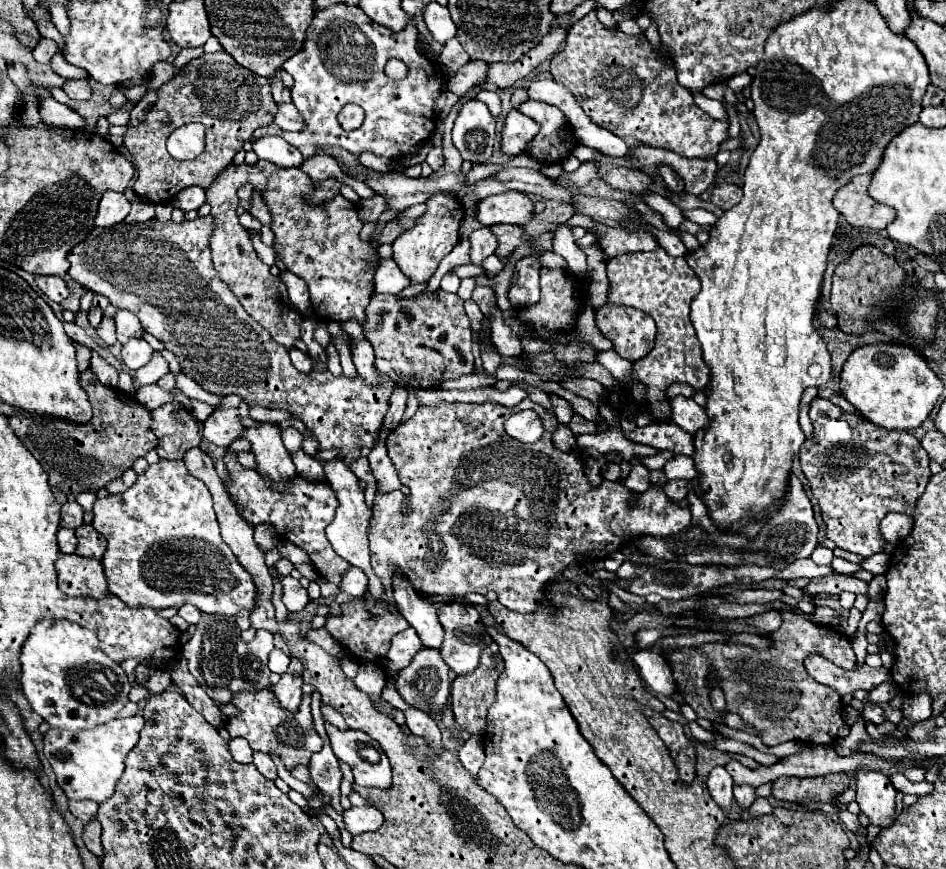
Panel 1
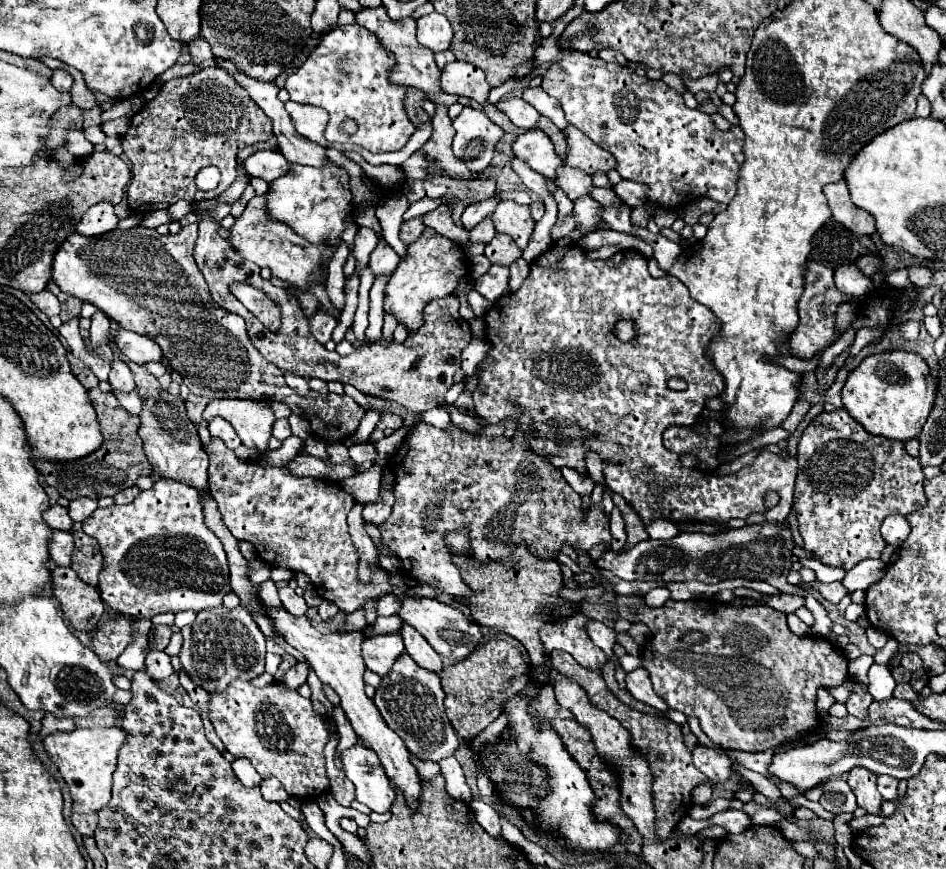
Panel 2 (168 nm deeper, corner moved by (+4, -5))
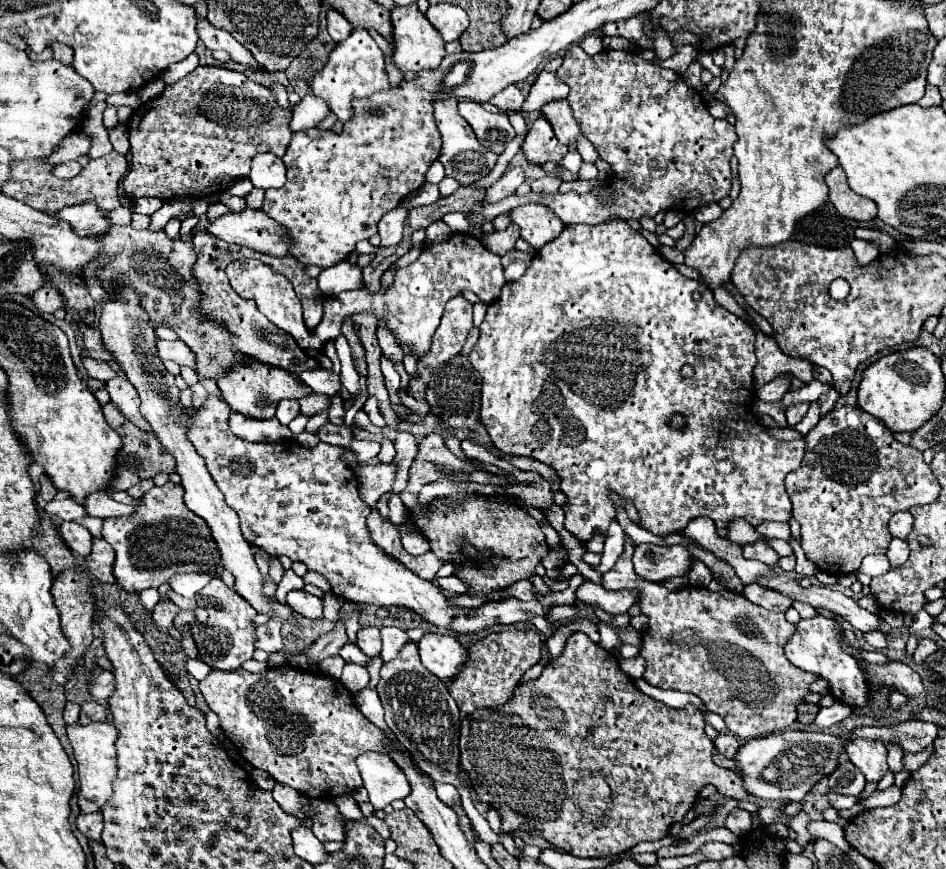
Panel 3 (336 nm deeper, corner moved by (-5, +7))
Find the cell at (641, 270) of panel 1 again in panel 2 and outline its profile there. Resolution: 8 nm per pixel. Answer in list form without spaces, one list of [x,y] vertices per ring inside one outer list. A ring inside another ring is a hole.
[[[566,245],[566,247],[552,247],[548,249],[544,255],[540,255],[534,263],[532,263],[532,269],[530,269],[530,275],[526,277],[524,285],[520,287],[520,291],[512,293],[512,295],[502,295],[494,305],[492,309],[486,313],[484,317],[486,321],[486,337],[492,345],[490,353],[488,353],[488,359],[484,363],[480,363],[480,377],[478,377],[478,387],[474,389],[474,403],[476,403],[476,413],[478,417],[484,419],[484,423],[498,423],[502,419],[512,419],[514,423],[508,423],[506,427],[506,433],[508,439],[514,437],[514,431],[516,431],[516,423],[528,431],[528,423],[532,421],[538,429],[538,437],[536,439],[530,439],[528,437],[528,443],[532,445],[532,451],[536,451],[538,455],[542,457],[548,457],[550,463],[554,467],[572,467],[576,469],[578,473],[584,473],[586,471],[586,463],[584,463],[584,457],[586,457],[586,451],[596,451],[600,453],[602,461],[610,461],[610,465],[604,465],[604,477],[606,477],[606,485],[622,495],[626,499],[626,503],[640,515],[642,523],[648,525],[652,519],[656,517],[662,517],[662,519],[668,519],[672,523],[682,523],[682,521],[728,521],[732,517],[740,517],[740,519],[746,519],[750,513],[766,513],[766,519],[768,521],[784,521],[790,513],[790,507],[792,507],[792,499],[794,499],[794,479],[796,479],[796,469],[798,469],[798,463],[796,459],[788,457],[788,459],[780,459],[778,455],[770,453],[770,451],[762,451],[756,461],[744,469],[740,469],[738,473],[734,473],[732,477],[712,477],[710,473],[704,473],[704,471],[698,471],[698,469],[682,469],[678,465],[678,455],[668,451],[664,445],[662,445],[662,433],[670,427],[670,425],[692,425],[696,423],[696,419],[700,417],[702,409],[704,409],[704,403],[708,397],[716,397],[720,391],[722,391],[722,379],[720,375],[716,375],[716,371],[712,371],[712,365],[708,363],[708,359],[704,357],[704,347],[706,343],[710,343],[712,335],[716,335],[716,325],[714,325],[714,315],[710,313],[708,307],[696,303],[686,285],[676,279],[674,275],[666,273],[664,277],[658,277],[654,279],[650,273],[648,273],[648,267],[646,267],[646,257],[640,255],[638,251],[618,251],[614,253],[610,259],[604,259],[604,261],[586,261],[584,259],[584,251],[578,247],[578,245]],[[618,319],[632,319],[638,327],[638,335],[632,343],[620,343],[614,339],[612,335],[612,327]],[[672,377],[678,377],[682,381],[686,381],[686,391],[674,391],[668,387],[668,381]],[[514,405],[522,405],[522,411],[518,413],[518,409]],[[592,433],[596,433],[598,437],[590,437]],[[768,493],[776,493],[780,499],[774,507],[766,507],[766,495]]]

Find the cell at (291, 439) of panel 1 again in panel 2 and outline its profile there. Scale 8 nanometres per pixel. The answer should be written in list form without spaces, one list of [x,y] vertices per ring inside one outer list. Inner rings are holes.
[[[276,419],[274,427],[272,427],[272,435],[274,435],[276,439],[280,439],[280,441],[288,439],[288,437],[292,435],[292,429],[290,429],[290,425],[288,425],[288,419]]]

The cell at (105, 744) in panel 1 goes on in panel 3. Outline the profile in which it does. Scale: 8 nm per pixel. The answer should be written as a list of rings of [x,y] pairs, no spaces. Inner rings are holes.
[[[109,721],[89,723],[85,727],[81,727],[81,725],[67,725],[67,737],[69,737],[69,743],[73,747],[73,755],[77,759],[77,775],[79,775],[79,793],[77,793],[77,797],[79,797],[79,809],[81,809],[81,813],[101,811],[101,807],[105,805],[105,801],[113,793],[113,775],[117,773],[117,767],[115,767],[115,763],[117,763],[117,755],[115,755],[117,729]]]

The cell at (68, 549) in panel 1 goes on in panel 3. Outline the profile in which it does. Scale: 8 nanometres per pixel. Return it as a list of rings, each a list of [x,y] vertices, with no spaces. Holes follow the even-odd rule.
[[[75,521],[63,523],[61,529],[59,529],[59,533],[61,533],[63,541],[67,543],[67,547],[69,547],[73,553],[77,553],[77,555],[81,555],[81,557],[87,557],[87,555],[91,553],[93,537],[91,537],[91,533],[89,533],[85,527],[81,527],[79,523],[75,523]]]

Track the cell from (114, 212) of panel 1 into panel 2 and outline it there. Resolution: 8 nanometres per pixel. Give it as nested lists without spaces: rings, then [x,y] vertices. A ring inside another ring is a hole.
[[[98,203],[98,205],[92,205],[82,221],[76,225],[76,231],[86,235],[86,237],[94,237],[94,235],[102,235],[102,233],[108,233],[112,229],[118,227],[118,215],[114,213],[114,205],[112,203]]]

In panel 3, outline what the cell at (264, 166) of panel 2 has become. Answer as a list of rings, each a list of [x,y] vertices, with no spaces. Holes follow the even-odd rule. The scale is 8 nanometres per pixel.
[[[261,153],[251,163],[251,175],[249,175],[253,187],[259,189],[279,189],[285,183],[285,165],[275,155]]]

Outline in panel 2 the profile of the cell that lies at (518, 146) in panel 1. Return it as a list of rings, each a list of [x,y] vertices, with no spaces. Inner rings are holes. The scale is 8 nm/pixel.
[[[528,129],[526,133],[518,135],[512,143],[512,153],[520,161],[524,161],[530,169],[546,175],[556,177],[556,169],[564,163],[556,153],[550,137],[540,129]]]

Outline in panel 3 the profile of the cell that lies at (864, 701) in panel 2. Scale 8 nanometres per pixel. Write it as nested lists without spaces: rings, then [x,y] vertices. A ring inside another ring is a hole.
[[[811,617],[811,619],[801,619],[797,623],[797,631],[785,645],[785,657],[799,669],[809,671],[829,683],[829,693],[841,701],[847,703],[853,709],[863,709],[867,707],[867,683],[865,683],[865,673],[859,667],[859,663],[841,649],[839,643],[839,621],[837,619],[827,619],[827,617]]]

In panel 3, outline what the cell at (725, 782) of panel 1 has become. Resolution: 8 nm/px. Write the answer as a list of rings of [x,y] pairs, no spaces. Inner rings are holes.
[[[721,733],[721,735],[715,739],[715,747],[717,747],[717,751],[719,751],[721,755],[733,759],[733,755],[737,753],[739,741],[737,741],[737,737],[731,735],[731,733]]]

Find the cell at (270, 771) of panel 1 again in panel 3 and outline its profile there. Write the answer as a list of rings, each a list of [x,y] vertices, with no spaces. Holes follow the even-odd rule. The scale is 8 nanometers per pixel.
[[[275,783],[275,789],[273,789],[273,799],[279,803],[279,807],[287,813],[287,815],[293,815],[295,819],[299,821],[307,821],[307,815],[303,813],[303,805],[301,805],[301,793],[299,791],[293,791],[291,787],[285,787],[281,783]]]

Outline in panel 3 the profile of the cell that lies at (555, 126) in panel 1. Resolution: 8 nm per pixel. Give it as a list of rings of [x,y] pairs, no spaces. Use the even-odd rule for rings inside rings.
[[[509,85],[509,87],[505,87],[503,91],[499,91],[495,97],[491,97],[489,103],[495,105],[495,107],[499,107],[501,111],[509,111],[509,109],[521,111],[523,99],[525,99],[523,93],[521,93],[515,85]]]

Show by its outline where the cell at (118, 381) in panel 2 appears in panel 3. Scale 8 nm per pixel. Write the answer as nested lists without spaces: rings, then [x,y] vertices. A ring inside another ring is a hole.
[[[111,379],[107,383],[107,391],[111,395],[113,405],[119,409],[119,413],[129,419],[133,425],[137,425],[141,431],[151,431],[149,423],[145,423],[145,419],[139,413],[139,395],[135,391],[135,387],[131,387],[129,379]]]

